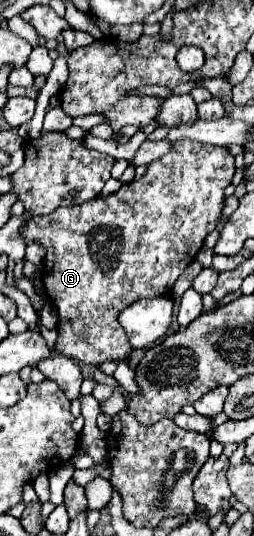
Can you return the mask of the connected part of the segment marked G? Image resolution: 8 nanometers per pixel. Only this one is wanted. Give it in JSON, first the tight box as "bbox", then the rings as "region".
{"bbox":[21,142,235,364],"region":[[[175,142],[175,150],[149,164],[145,178],[123,184],[109,196],[97,196],[87,204],[59,208],[47,216],[33,216],[21,226],[25,242],[39,242],[47,254],[43,262],[43,286],[49,300],[55,300],[59,314],[57,350],[85,364],[127,358],[131,346],[117,316],[131,302],[141,298],[169,296],[177,276],[191,264],[203,246],[203,238],[219,224],[223,210],[223,188],[235,174],[233,154],[225,146]]]}

